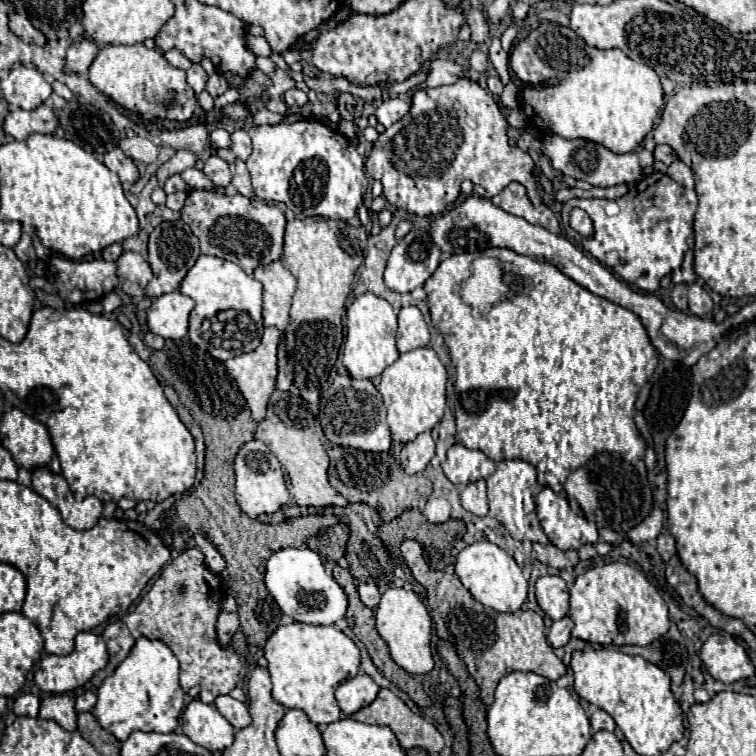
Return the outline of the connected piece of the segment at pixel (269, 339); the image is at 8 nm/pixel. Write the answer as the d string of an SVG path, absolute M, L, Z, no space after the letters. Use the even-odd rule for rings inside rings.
M265 328L263 338L261 338L261 344L253 352L235 356L235 358L231 358L231 360L225 362L227 372L235 378L235 382L239 386L243 398L247 400L247 406L249 406L255 422L261 422L265 418L269 396L275 390L275 378L277 378L277 344L279 344L279 338L281 338L281 332L279 330Z

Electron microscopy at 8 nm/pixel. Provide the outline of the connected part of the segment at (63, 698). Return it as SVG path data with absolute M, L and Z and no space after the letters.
M53 694L41 700L39 718L55 720L65 730L77 728L77 712L75 712L75 698L69 694Z

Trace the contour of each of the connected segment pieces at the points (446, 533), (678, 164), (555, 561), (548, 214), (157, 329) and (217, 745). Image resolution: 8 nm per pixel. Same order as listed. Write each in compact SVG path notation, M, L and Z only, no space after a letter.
M405 510L399 518L391 520L391 522L383 522L377 528L377 536L383 540L383 544L389 553L395 558L402 558L400 553L400 545L405 540L417 540L423 548L423 556L427 560L427 564L435 570L445 570L451 564L451 550L453 550L453 542L455 536L459 532L459 524L457 522L445 522L445 524L431 524L419 510Z
M673 160L673 164L667 170L667 176L671 176L679 184L685 184L685 186L689 184L689 188L693 188L693 172L681 160Z
M535 542L531 554L541 564L547 564L547 566L553 566L553 568L561 570L563 568L571 568L571 566L575 566L579 562L577 552L573 552L573 550L571 552L563 552L557 546L553 546L553 544L539 544L539 542Z
M517 182L505 186L499 194L495 194L495 198L491 198L491 202L513 216L523 216L527 222L559 222L557 216L545 204L535 208L527 200L525 188Z
M177 290L155 298L147 310L149 330L171 340L183 338L187 334L187 320L193 306L195 302Z
M199 698L191 700L181 716L183 732L199 746L215 752L233 744L233 726L211 704L203 704Z

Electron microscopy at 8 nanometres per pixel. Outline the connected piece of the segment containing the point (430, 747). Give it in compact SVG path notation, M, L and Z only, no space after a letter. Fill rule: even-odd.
M387 688L379 690L377 698L375 698L369 706L357 710L351 718L357 720L357 722L365 722L365 724L389 726L389 728L393 730L393 734L397 736L401 748L405 748L405 750L409 750L409 748L423 748L423 750L427 750L429 754L443 750L443 736L439 734L439 730L437 730L433 724L429 724L427 720L423 720L419 714L411 712L411 710L407 708L407 704L405 704L399 696L395 696L391 690L387 690Z

